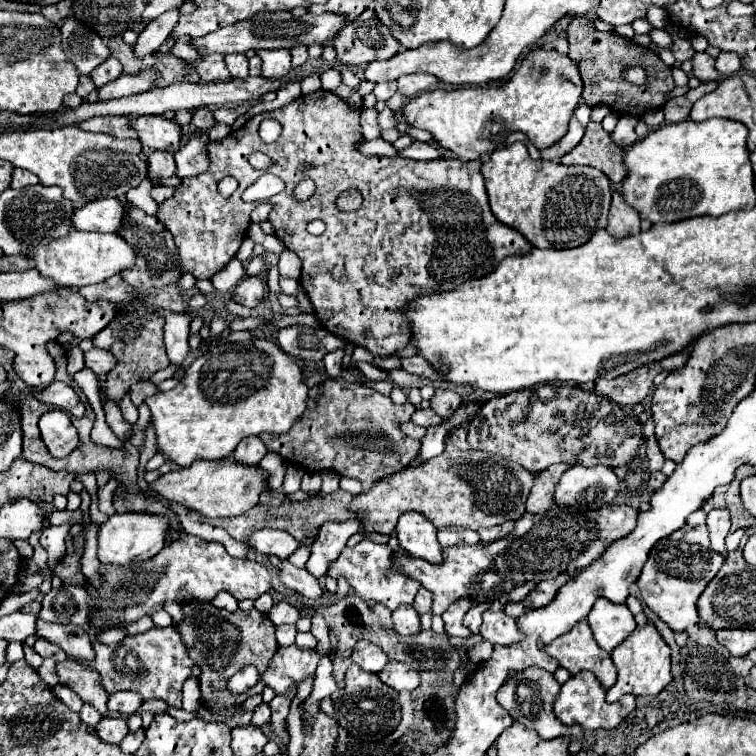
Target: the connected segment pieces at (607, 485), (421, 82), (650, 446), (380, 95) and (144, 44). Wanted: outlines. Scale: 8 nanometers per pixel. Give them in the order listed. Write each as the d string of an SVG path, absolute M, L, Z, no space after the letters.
M571 466L557 490L555 502L577 510L599 510L615 500L621 492L621 480L609 466Z
M405 74L397 82L399 82L399 92L405 94L407 98L413 98L413 96L425 92L427 88L431 88L431 84L437 82L437 78L429 76L429 74Z
M647 440L647 460L649 460L649 472L651 474L659 472L663 462L665 462L665 458L663 458L663 454L659 450L659 444L655 440Z
M397 82L375 84L375 90L373 90L373 94L377 96L377 100L383 100L383 102L387 102L395 92L397 92Z
M169 10L147 24L147 28L139 34L137 42L133 44L133 52L137 54L137 58L145 58L159 50L159 46L169 38L177 22L177 16L179 16L179 10Z

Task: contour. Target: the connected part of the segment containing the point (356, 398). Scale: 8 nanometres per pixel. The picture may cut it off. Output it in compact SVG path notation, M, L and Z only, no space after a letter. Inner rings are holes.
M335 378L323 382L317 410L307 410L291 434L265 432L261 434L261 440L269 452L281 454L289 464L297 462L313 472L343 472L343 476L357 478L367 490L377 480L419 462L419 440L413 440L399 430L399 424L411 420L413 412L415 406L409 402L399 406L389 396L383 396L365 384L351 384L343 378Z

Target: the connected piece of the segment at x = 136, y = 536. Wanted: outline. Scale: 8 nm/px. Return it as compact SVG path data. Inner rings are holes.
M135 512L113 514L105 524L99 526L97 558L101 564L117 564L117 566L147 562L163 550L165 536L167 536L167 522L163 522L163 518L151 518L147 514L135 514Z

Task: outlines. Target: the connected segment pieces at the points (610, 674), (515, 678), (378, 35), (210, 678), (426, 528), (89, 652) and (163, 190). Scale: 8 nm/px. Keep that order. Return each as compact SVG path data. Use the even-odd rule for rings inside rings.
M579 622L573 626L571 632L555 638L551 644L545 646L545 652L571 674L591 670L605 688L613 686L617 680L617 668L609 652L605 652L595 642L587 622Z
M529 666L521 672L513 672L505 684L499 688L497 692L497 702L507 708L507 712L511 714L513 720L525 724L527 728L533 728L539 732L541 738L549 740L549 738L557 738L557 736L571 736L571 744L569 744L569 754L577 754L583 748L583 728L581 726L565 726L561 724L555 714L553 714L553 702L559 694L561 684L553 678L551 672L539 668L539 666ZM577 728L581 728L581 736L577 732Z
M367 8L361 16L351 20L339 38L333 42L337 60L345 66L361 66L373 60L389 60L399 52L399 42L391 36L391 30L377 18L373 8Z
M195 598L183 600L183 602L179 602L179 606L181 606L181 612L183 612L183 620L177 622L175 628L179 630L179 634L181 634L181 638L183 638L183 644L185 644L185 648L187 648L189 658L191 658L191 660L199 666L199 670L201 670L201 674L199 674L201 700L207 702L209 706L211 706L211 704L225 704L225 702L229 702L227 698L231 696L231 692L229 692L229 688L227 688L227 682L229 682L229 678L231 678L235 672L239 672L241 668L253 664L253 666L259 670L259 674L263 674L265 668L269 666L269 660L271 660L273 654L275 654L275 652L271 652L271 646L275 646L275 650L279 648L279 644L277 644L277 640L275 640L275 626L273 626L273 622L271 622L265 614L257 612L255 608L253 608L253 610L247 610L247 612L245 612L245 610L237 610L237 612L233 614L233 612L215 608L211 602L203 602L203 600L199 602L199 600L195 600Z
M405 512L395 528L399 544L415 558L427 562L441 562L441 546L437 542L437 528L419 512Z
M37 618L37 636L57 644L59 648L65 650L67 656L71 656L75 660L79 660L79 658L91 660L95 656L93 648L91 648L91 640L81 626L51 624L51 622L45 622L45 620Z
M157 186L157 188L151 190L151 196L153 196L153 200L155 200L157 204L161 204L161 202L169 200L169 198L173 196L173 192L175 192L175 188L169 188L169 186Z

